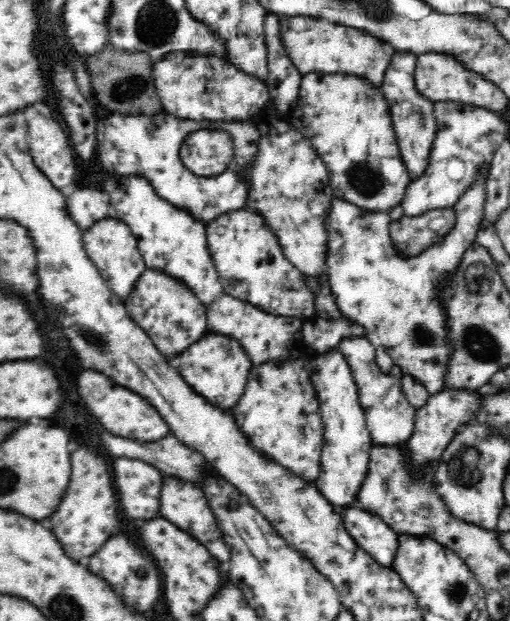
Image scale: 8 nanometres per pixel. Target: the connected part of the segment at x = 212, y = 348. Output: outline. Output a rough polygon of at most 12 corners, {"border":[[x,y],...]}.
{"border":[[207,331],[174,365],[198,395],[236,405],[256,366],[236,338]]}

